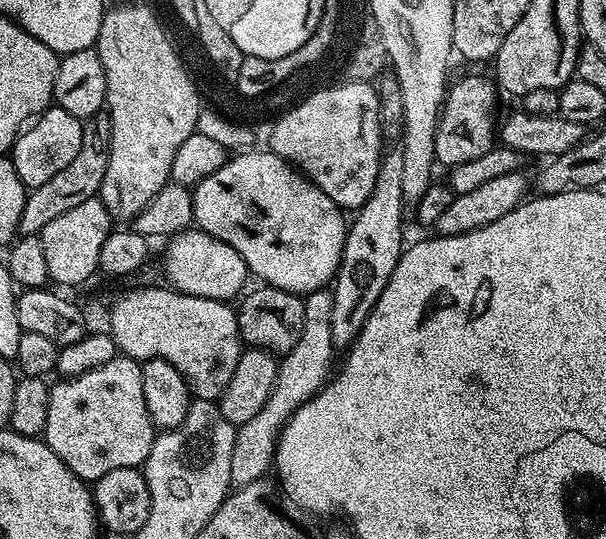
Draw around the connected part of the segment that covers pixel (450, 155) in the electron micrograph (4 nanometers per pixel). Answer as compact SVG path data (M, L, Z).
M467 74L460 82L452 81L449 89L446 91L443 100L443 109L439 116L439 122L435 126L435 161L440 167L450 168L457 164L465 164L465 160L477 160L477 156L485 156L485 152L489 152L491 147L496 145L497 142L497 118L495 122L495 109L499 106L499 98L501 99L501 91L490 77L482 78L479 74Z

